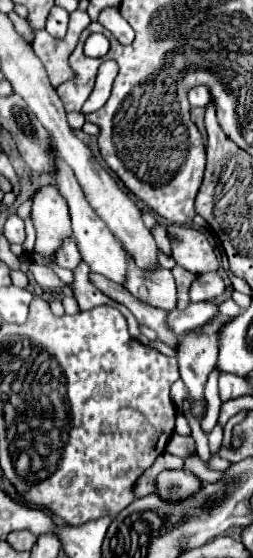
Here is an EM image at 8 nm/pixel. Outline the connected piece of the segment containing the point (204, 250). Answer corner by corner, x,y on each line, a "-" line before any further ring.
169,225
167,235
171,239
171,255
177,261
177,265
195,275
217,271
219,261
207,237
201,231
181,225

